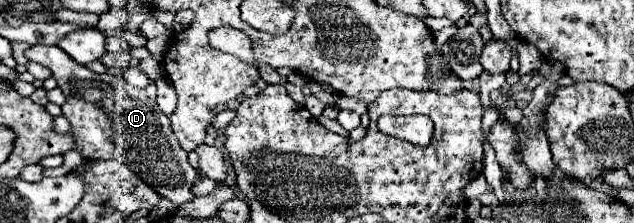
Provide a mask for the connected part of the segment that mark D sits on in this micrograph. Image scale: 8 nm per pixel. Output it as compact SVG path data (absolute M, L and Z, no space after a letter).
M35 44L25 50L25 58L47 66L67 96L67 102L61 106L61 110L71 122L71 134L77 140L77 150L81 150L85 158L115 158L125 162L125 166L129 166L145 184L153 186L157 194L171 200L175 206L195 198L191 188L197 180L197 170L187 162L187 152L181 150L181 144L171 130L169 118L153 100L147 98L145 90L129 86L125 78L115 78L107 72L91 72L87 66L67 58L59 46Z

